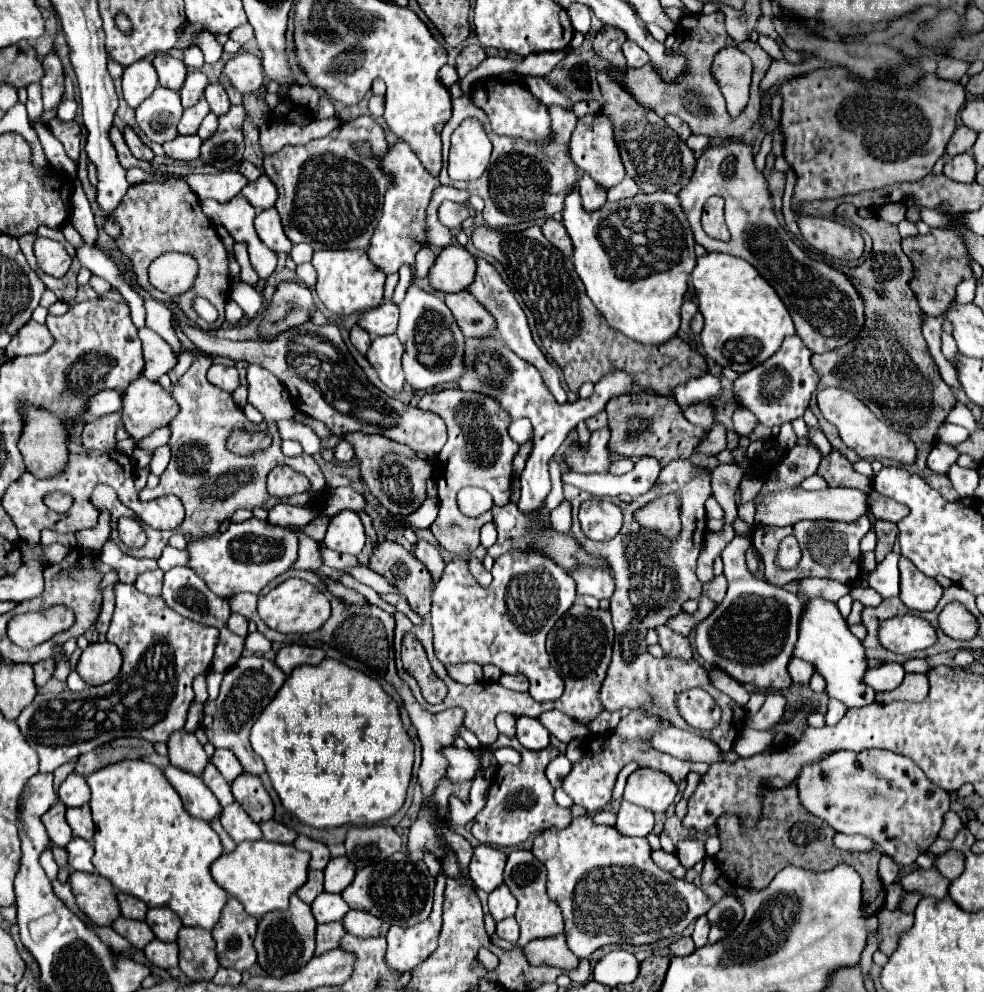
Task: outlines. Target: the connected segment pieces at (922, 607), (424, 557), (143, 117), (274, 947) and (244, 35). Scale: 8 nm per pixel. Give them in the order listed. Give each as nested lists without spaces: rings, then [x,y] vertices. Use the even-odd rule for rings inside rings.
[[[901,556],[899,560],[899,570],[901,570],[901,602],[919,612],[933,610],[943,594],[943,588],[937,584],[937,580],[923,576],[907,558]]]
[[[417,540],[415,556],[427,566],[427,570],[433,574],[433,580],[437,582],[437,580],[439,580],[439,574],[441,574],[443,568],[445,568],[445,562],[443,562],[439,550],[437,550],[435,546],[431,546],[429,542],[425,542],[425,540]]]
[[[159,86],[147,100],[139,104],[137,124],[153,142],[167,142],[177,136],[175,124],[183,114],[183,106],[179,94],[175,90],[167,90]]]
[[[295,894],[291,896],[291,904],[287,910],[277,910],[269,912],[259,920],[259,930],[255,938],[255,948],[259,954],[259,966],[269,974],[269,976],[285,976],[289,972],[295,972],[303,968],[315,954],[315,928],[317,922],[311,914],[311,906],[301,902]]]
[[[243,24],[243,26],[237,28],[235,32],[231,32],[231,40],[241,42],[241,44],[245,44],[245,42],[251,40],[251,38],[253,38],[253,28],[251,28],[249,24]]]

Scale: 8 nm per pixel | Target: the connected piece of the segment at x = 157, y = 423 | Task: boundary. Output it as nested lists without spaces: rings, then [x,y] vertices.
[[[137,376],[123,392],[123,408],[121,408],[121,424],[137,442],[151,434],[153,430],[167,426],[179,406],[171,398],[161,384],[147,380],[145,376]]]

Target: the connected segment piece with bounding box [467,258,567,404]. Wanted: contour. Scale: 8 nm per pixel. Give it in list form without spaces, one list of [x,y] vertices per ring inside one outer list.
[[[477,258],[477,260],[479,260],[477,278],[475,278],[475,282],[473,282],[467,290],[469,290],[469,292],[471,292],[493,316],[495,316],[499,338],[501,338],[519,358],[523,358],[523,360],[527,360],[529,364],[533,364],[533,366],[541,372],[541,378],[543,378],[543,382],[545,382],[545,386],[549,388],[549,392],[555,396],[555,400],[557,400],[559,404],[565,404],[565,402],[567,402],[567,394],[565,394],[565,390],[563,390],[563,386],[561,386],[559,372],[547,362],[545,354],[543,354],[543,352],[537,348],[537,344],[533,342],[531,330],[529,330],[529,324],[527,324],[527,318],[525,318],[523,308],[519,306],[519,302],[517,302],[515,296],[511,294],[509,286],[501,280],[501,276],[497,274],[497,270],[495,270],[489,262],[485,262],[483,258]]]

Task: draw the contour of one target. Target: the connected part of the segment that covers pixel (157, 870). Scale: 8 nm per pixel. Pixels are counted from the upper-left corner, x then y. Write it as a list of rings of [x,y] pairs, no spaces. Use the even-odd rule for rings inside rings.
[[[121,760],[87,776],[95,822],[93,866],[111,884],[151,906],[171,908],[185,926],[211,930],[227,902],[227,892],[215,884],[209,866],[223,854],[215,830],[193,818],[163,776],[145,760]]]

